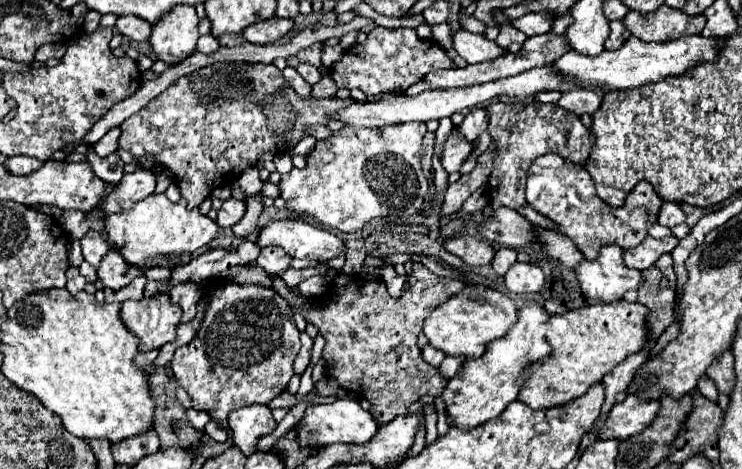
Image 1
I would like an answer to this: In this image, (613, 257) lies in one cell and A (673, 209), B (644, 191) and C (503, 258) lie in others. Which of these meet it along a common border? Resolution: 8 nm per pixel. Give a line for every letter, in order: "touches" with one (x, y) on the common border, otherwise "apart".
A: apart
B: touches (602, 247)
C: apart

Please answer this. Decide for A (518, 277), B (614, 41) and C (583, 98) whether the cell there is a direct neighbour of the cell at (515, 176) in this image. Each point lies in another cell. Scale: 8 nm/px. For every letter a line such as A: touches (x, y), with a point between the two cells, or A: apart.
A: apart
B: apart
C: touches (567, 110)

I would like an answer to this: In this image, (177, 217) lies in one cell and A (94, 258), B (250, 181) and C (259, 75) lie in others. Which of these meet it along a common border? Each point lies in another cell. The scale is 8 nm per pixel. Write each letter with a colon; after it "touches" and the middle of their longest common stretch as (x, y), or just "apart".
A: touches (108, 241)
B: apart
C: touches (186, 203)

